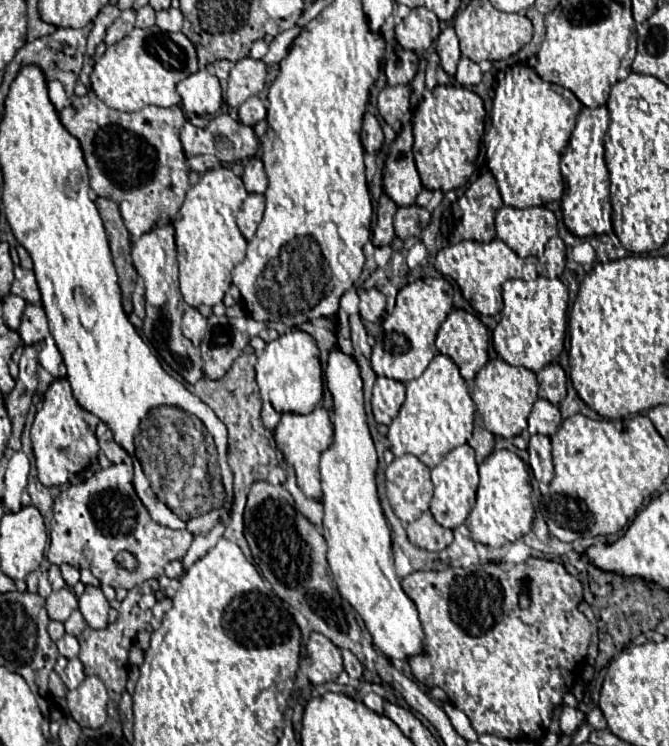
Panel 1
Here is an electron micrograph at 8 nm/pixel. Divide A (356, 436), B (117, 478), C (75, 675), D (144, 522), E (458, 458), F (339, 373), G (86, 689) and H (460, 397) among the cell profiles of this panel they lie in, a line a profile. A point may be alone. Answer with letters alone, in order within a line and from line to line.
A F
B D
C
E
G
H

